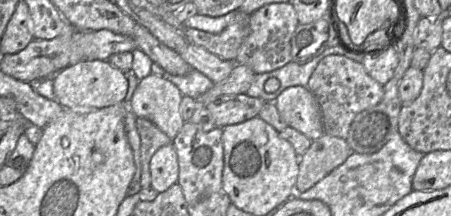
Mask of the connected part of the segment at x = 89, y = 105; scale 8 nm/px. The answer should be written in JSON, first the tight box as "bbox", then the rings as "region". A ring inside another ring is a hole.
{"bbox":[53,60,127,111],"region":[[[108,60],[81,61],[53,76],[55,99],[68,110],[92,111],[124,103],[127,91],[127,74],[114,67]]]}

